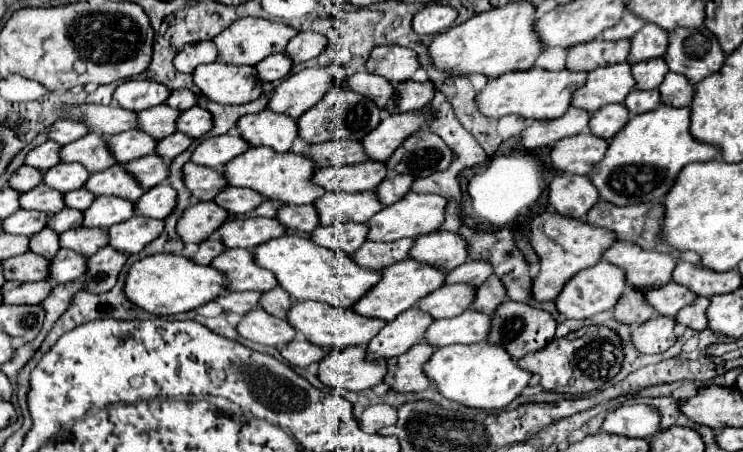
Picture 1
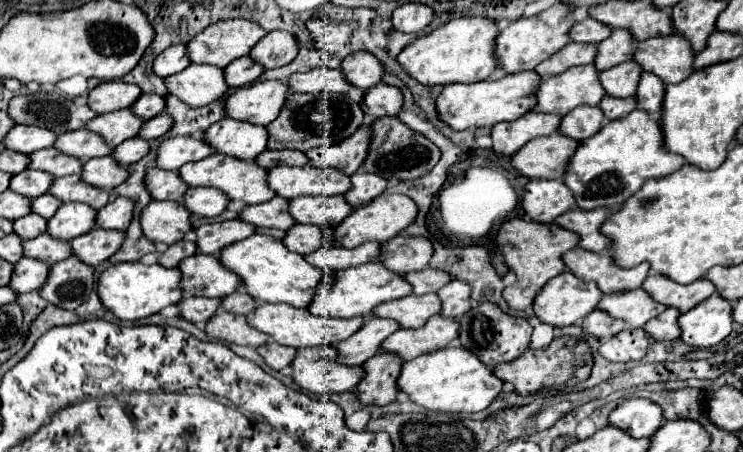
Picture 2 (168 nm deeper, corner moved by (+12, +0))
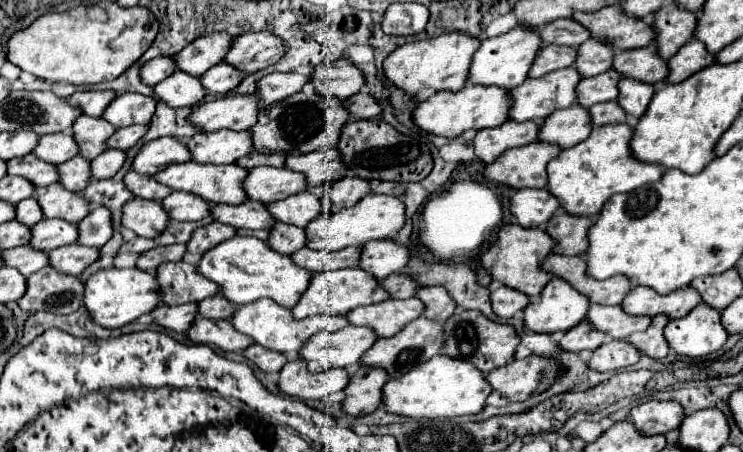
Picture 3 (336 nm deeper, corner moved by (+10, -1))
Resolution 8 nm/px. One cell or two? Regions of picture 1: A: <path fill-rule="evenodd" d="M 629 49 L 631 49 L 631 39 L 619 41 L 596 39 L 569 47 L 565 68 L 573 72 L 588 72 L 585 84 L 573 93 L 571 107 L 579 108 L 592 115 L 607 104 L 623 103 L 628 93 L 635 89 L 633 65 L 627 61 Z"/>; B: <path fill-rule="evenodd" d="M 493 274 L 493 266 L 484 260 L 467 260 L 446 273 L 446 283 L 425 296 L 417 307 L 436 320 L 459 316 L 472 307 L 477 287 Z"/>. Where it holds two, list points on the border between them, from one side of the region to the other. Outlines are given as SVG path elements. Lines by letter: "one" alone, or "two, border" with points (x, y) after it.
A: two, border (627, 61), (596, 67), (588, 72)
B: two, border (446, 283), (464, 282), (476, 287)

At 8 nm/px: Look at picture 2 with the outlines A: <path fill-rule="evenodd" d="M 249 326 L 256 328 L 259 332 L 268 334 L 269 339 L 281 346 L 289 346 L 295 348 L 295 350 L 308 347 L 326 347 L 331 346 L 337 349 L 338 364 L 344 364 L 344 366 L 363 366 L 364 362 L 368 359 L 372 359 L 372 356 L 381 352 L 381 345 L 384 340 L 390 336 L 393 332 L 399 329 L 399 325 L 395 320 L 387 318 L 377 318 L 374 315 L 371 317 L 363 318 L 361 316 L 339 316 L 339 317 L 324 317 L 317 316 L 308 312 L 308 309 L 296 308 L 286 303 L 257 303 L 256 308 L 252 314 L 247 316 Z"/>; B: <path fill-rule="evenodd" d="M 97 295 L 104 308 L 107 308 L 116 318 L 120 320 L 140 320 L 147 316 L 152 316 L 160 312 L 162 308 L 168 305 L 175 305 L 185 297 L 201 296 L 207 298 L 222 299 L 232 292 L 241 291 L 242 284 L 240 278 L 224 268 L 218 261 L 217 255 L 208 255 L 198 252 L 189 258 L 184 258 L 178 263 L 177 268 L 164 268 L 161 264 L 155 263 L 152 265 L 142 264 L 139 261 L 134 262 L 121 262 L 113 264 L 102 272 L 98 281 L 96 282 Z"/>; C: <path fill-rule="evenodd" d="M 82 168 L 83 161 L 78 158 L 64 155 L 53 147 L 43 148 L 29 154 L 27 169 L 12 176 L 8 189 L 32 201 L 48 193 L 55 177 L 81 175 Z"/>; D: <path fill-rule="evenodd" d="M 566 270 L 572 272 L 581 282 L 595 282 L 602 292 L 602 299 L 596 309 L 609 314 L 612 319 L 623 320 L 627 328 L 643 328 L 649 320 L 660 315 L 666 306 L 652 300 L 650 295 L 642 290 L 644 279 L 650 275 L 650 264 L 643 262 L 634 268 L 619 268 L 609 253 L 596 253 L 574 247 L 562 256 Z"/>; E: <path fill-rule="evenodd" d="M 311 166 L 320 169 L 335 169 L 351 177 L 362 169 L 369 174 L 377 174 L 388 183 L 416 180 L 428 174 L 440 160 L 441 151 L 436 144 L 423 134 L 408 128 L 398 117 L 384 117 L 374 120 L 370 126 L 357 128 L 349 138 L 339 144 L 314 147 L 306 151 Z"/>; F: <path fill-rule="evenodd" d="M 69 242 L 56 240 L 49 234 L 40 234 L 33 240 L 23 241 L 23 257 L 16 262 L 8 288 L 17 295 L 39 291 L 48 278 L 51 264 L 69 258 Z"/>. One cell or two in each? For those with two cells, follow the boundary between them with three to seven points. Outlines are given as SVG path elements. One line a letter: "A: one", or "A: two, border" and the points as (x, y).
A: two, border (365, 319), (356, 331), (340, 341), (335, 347)
B: two, border (177, 268), (180, 276), (178, 286), (184, 295)
C: two, border (27, 169), (47, 171), (54, 177)
D: two, border (640, 287), (621, 291), (603, 295)
E: two, border (369, 126), (370, 139), (361, 168)
F: two, border (23, 257), (40, 259), (49, 265)

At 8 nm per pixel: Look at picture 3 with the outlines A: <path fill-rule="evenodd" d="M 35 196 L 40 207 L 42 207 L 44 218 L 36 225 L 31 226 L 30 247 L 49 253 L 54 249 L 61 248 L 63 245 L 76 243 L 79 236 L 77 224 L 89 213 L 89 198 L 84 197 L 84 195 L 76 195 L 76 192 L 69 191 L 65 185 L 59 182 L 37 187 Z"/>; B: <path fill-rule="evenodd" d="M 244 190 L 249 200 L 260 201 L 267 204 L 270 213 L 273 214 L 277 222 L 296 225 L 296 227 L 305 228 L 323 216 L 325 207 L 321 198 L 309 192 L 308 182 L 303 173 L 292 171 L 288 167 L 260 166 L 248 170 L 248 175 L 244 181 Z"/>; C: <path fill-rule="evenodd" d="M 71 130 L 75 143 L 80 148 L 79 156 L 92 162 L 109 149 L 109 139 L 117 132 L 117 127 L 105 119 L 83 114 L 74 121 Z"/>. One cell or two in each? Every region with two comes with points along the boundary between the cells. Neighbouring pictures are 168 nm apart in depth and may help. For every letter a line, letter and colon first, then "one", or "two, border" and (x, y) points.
A: two, border (44, 218), (60, 217), (73, 221), (76, 224)
B: two, border (308, 191), (298, 192), (280, 200), (273, 200), (267, 204)
C: one

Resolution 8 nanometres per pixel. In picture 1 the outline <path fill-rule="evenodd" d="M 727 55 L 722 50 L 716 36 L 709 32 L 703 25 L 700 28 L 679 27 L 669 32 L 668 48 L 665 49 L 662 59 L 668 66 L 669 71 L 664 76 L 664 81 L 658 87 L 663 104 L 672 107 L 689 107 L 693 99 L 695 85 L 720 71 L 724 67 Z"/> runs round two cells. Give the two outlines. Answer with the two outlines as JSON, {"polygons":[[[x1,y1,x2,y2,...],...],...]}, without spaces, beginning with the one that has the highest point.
{"polygons":[[[705,25,669,32,668,48,662,57,669,71,685,76,693,85,720,71,726,58,716,36]],[[668,71,657,90,663,104,682,108,691,105,694,89,695,85,689,83,685,76]]]}

